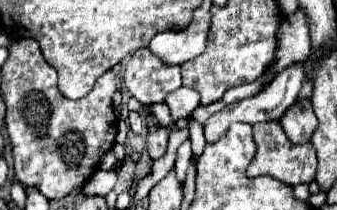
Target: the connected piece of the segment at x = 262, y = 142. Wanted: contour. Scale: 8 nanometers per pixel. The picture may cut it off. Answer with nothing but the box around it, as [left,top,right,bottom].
[246,121,316,185]

